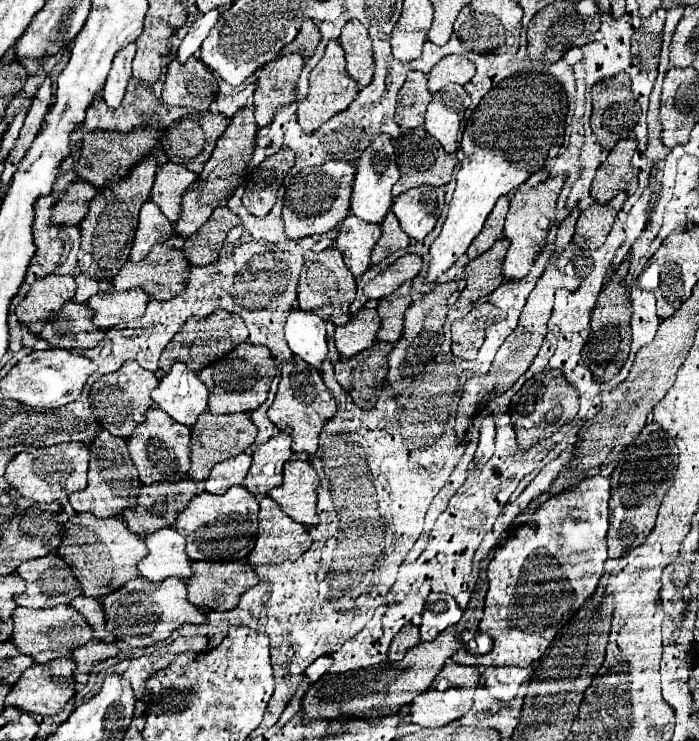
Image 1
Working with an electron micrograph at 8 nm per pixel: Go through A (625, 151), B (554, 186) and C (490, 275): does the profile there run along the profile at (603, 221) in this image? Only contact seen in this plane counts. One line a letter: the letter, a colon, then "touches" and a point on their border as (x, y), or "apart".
A: touches (612, 197)
B: apart
C: apart

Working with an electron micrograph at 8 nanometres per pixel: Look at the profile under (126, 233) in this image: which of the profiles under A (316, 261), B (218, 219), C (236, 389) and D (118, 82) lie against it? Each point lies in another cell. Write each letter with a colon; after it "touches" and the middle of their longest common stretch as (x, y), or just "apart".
A: apart
B: apart
C: apart
D: apart

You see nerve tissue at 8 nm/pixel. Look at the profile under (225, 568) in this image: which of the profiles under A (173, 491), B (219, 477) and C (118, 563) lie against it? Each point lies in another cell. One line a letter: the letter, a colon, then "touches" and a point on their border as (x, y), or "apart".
A: apart
B: apart
C: apart

